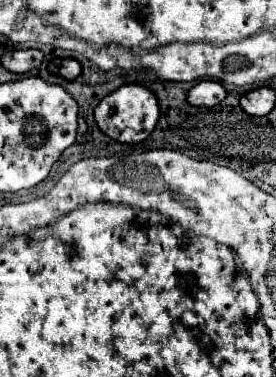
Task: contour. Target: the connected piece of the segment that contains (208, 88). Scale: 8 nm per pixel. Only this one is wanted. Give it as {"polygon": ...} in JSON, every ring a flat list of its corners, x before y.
{"polygon":[[199,81,187,95,187,101,197,107,213,107,225,99,227,91,217,81]]}

